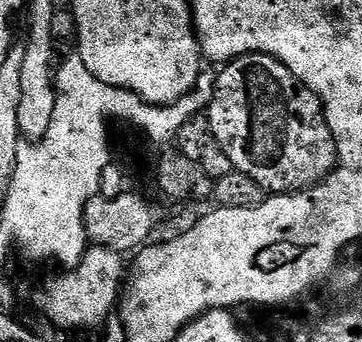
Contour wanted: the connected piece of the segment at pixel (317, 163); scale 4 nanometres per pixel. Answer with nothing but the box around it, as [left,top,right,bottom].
[205,54,339,195]

